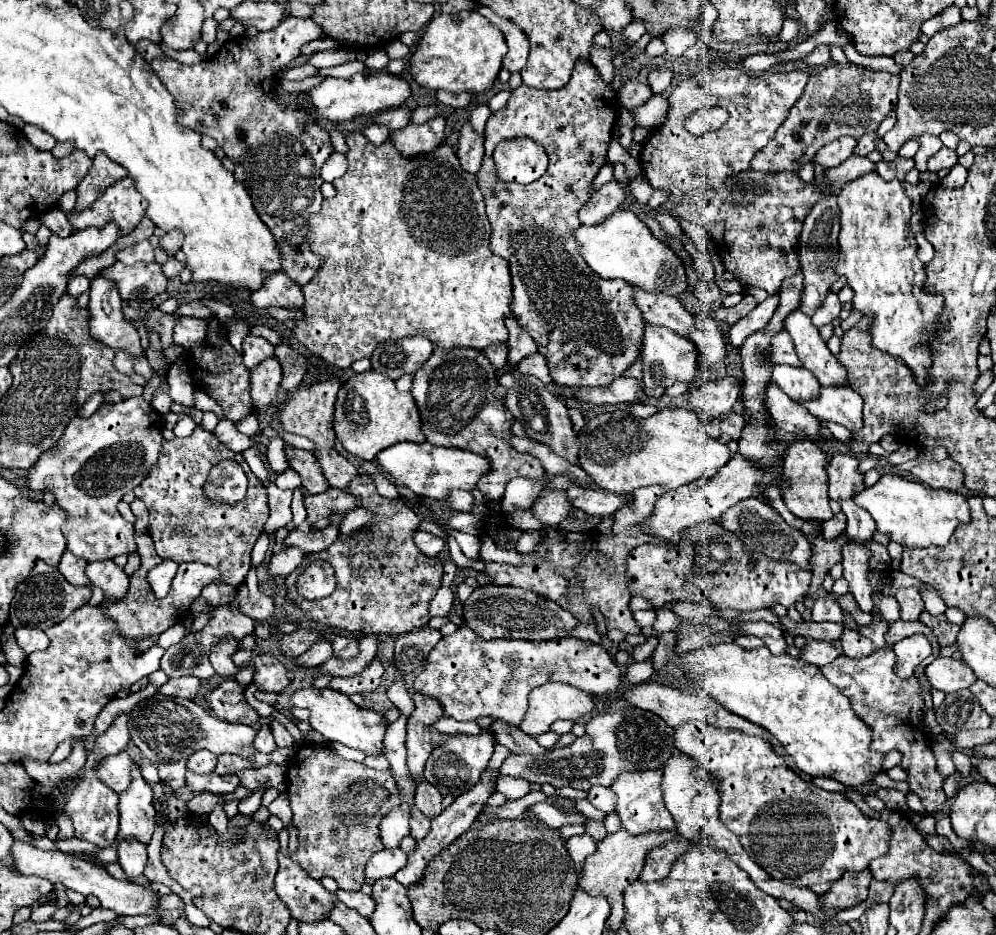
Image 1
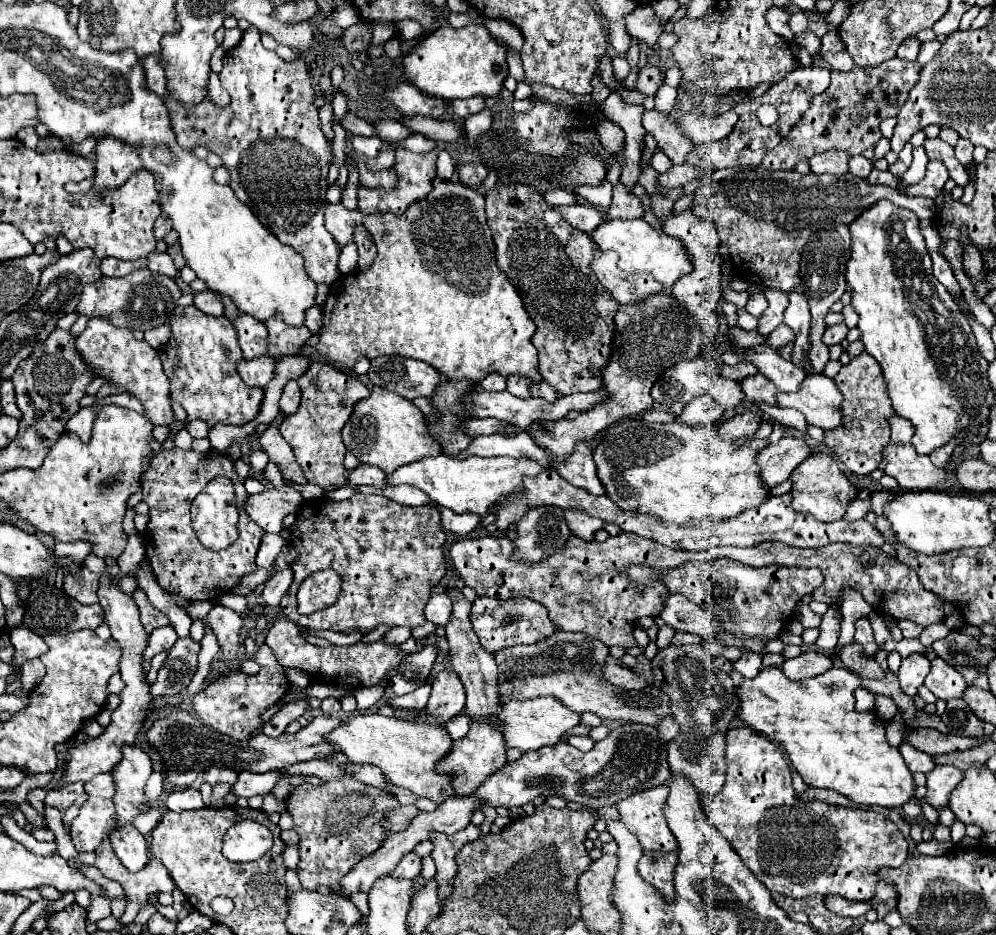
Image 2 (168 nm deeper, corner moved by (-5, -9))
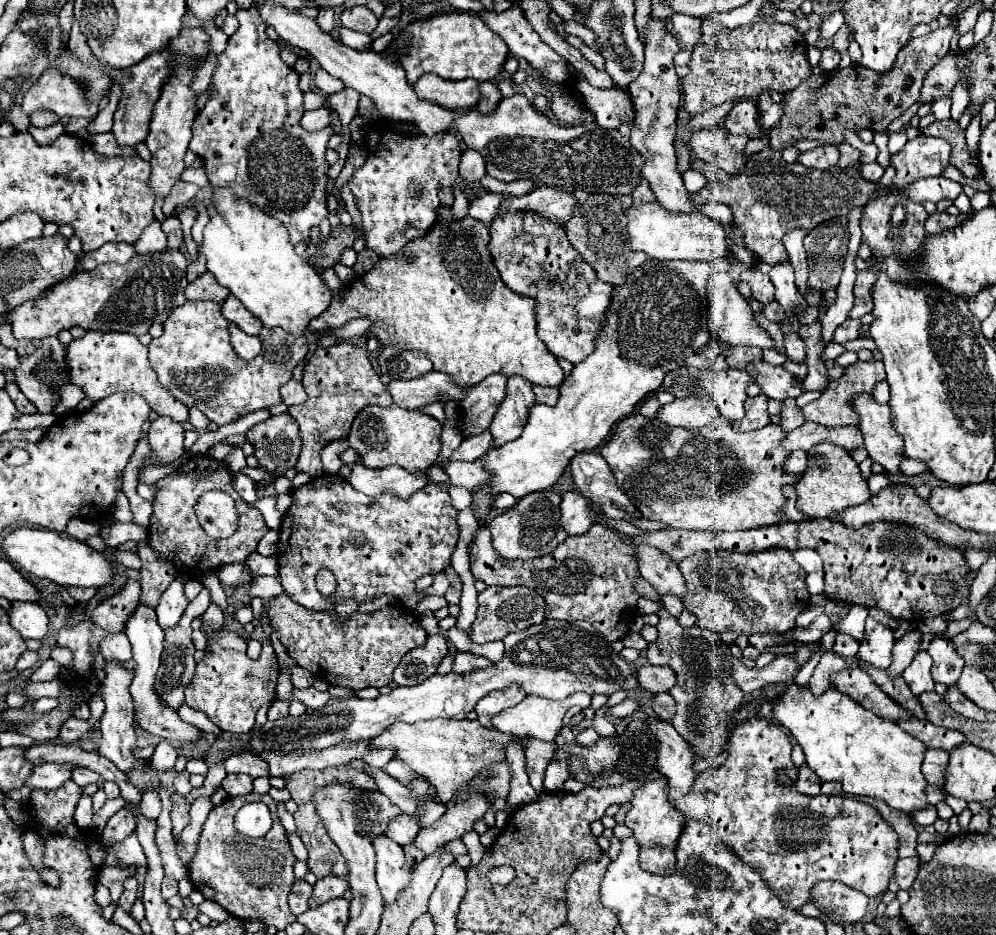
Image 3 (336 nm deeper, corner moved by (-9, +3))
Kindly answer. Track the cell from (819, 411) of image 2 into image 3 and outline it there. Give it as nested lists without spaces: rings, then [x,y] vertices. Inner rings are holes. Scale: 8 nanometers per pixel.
[[[759,361],[751,363],[751,367],[745,367],[745,371],[751,375],[751,381],[761,387],[761,393],[769,399],[783,401],[785,397],[801,395],[801,387],[793,385],[793,375],[781,365],[769,365],[765,361]]]

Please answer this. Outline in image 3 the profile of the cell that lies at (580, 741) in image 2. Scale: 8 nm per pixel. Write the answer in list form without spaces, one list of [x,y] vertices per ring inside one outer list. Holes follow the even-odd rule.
[[[603,705],[601,709],[595,711],[593,718],[592,727],[602,737],[612,736],[616,733],[614,725],[605,718],[605,711],[607,711],[607,709],[609,709],[609,707]]]

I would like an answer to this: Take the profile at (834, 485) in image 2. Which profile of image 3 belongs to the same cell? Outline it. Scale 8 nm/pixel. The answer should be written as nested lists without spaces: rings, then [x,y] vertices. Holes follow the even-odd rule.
[[[821,443],[815,447],[825,447],[825,451],[809,453],[809,463],[803,473],[803,481],[795,485],[799,511],[803,511],[803,515],[811,519],[817,519],[817,517],[831,517],[831,515],[837,515],[839,511],[845,511],[847,507],[865,503],[871,497],[871,493],[869,493],[867,481],[859,471],[857,461],[851,459],[849,451],[833,443]],[[819,459],[821,459],[821,465],[819,465]]]

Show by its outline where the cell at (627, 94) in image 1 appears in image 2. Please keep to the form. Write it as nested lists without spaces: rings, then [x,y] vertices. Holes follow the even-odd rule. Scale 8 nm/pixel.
[[[651,109],[643,113],[643,127],[649,135],[655,137],[657,147],[673,161],[673,163],[683,163],[685,155],[693,149],[691,141],[681,135],[677,125],[669,119],[669,115]]]

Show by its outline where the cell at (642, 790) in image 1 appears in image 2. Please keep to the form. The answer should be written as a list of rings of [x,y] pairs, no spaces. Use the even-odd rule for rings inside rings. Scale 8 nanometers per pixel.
[[[659,785],[617,803],[621,821],[639,839],[645,851],[677,851],[677,839],[663,815],[667,795],[669,787]]]

